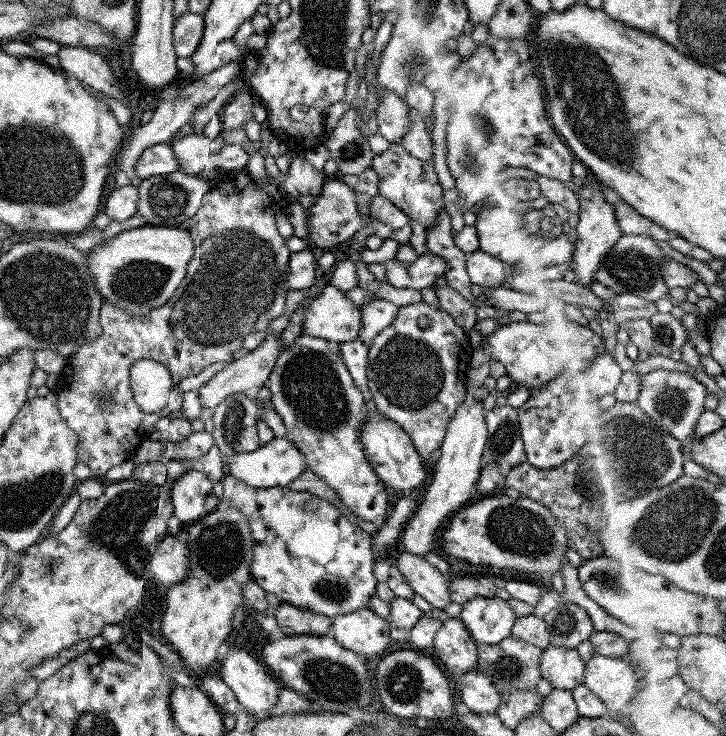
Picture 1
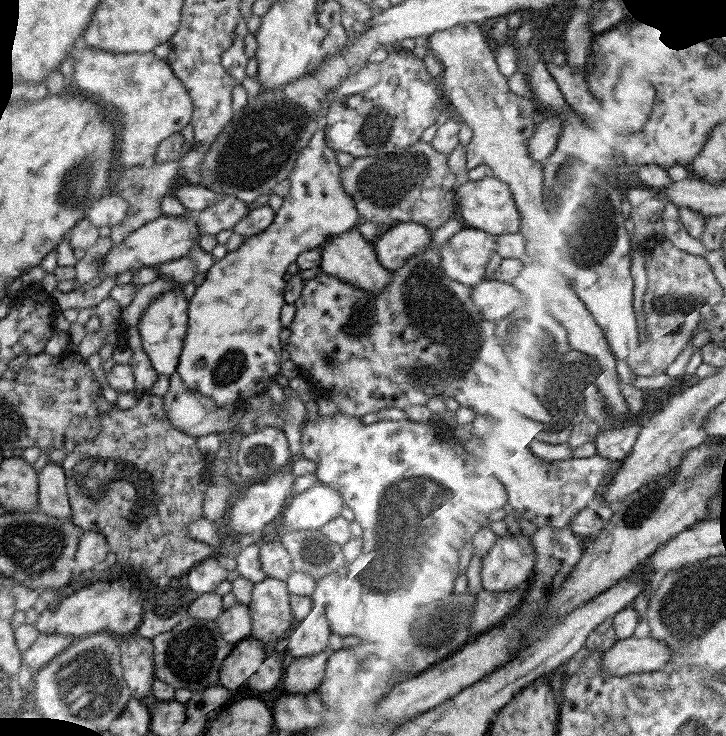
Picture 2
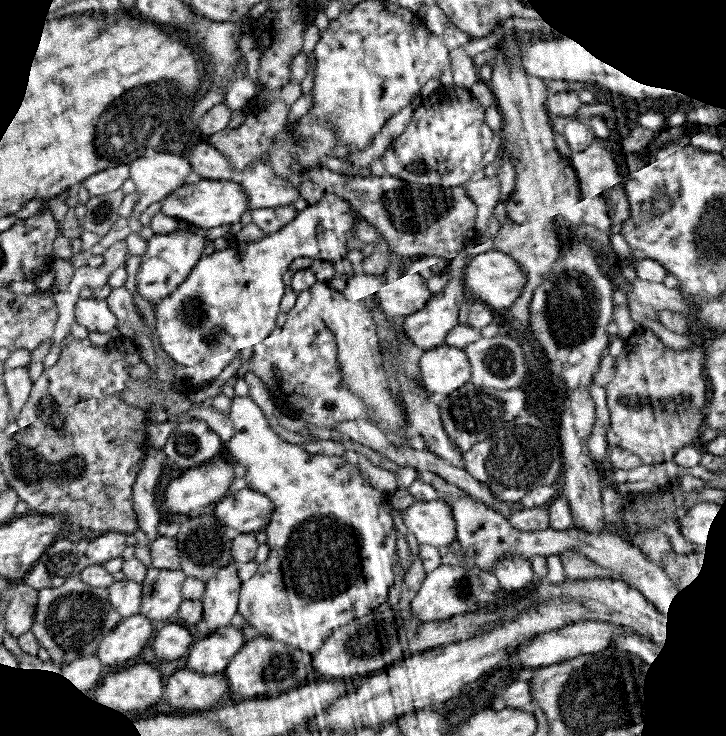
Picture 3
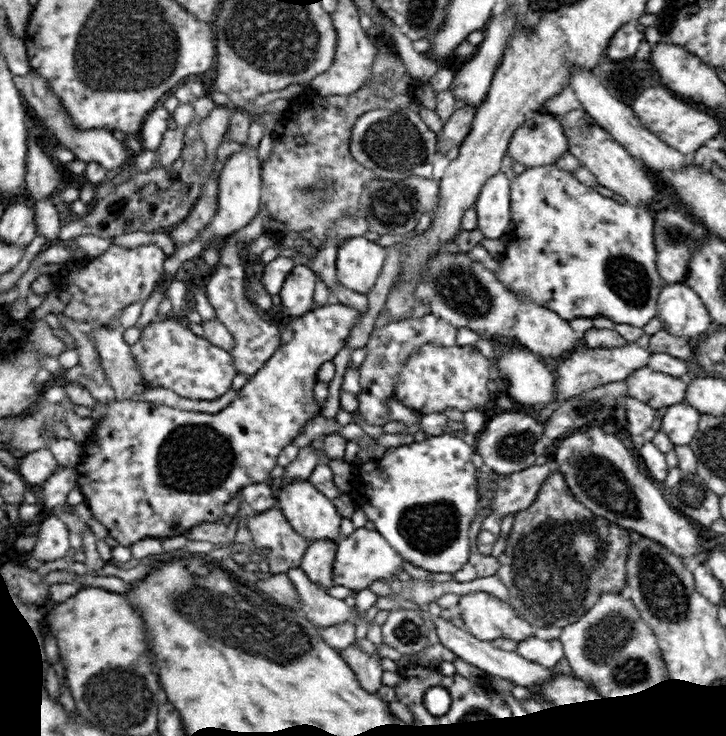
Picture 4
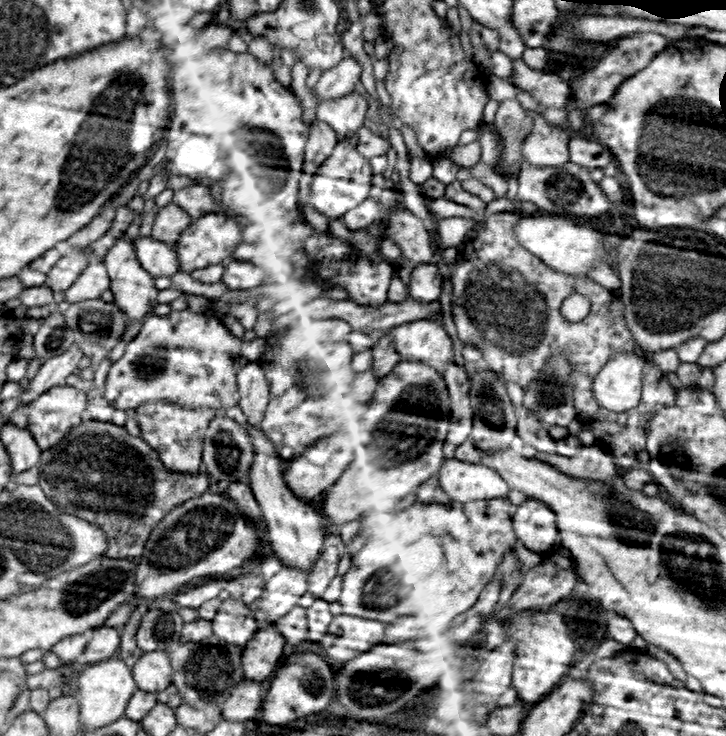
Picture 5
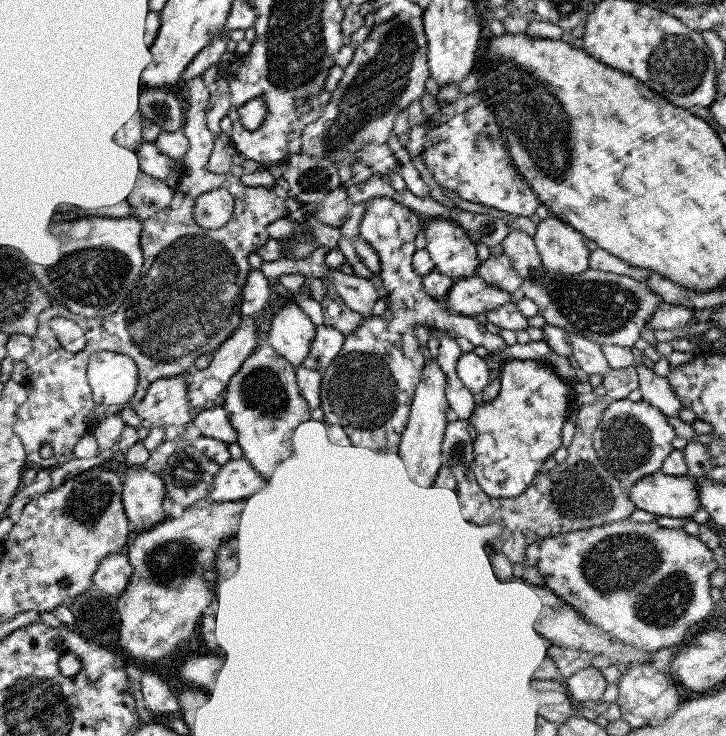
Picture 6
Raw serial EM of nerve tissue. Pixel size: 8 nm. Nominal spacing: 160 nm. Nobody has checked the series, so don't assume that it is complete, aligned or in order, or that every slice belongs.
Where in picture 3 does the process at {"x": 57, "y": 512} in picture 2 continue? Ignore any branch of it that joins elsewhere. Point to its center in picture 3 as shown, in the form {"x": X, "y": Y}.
{"x": 18, "y": 385}

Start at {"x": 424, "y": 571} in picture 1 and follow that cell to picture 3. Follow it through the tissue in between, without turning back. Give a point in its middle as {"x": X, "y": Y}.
{"x": 161, "y": 590}

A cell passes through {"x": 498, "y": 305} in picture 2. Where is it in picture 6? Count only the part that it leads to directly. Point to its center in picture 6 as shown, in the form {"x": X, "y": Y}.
{"x": 290, "y": 333}

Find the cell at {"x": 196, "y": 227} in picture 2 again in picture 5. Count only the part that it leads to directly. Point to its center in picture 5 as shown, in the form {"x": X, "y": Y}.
{"x": 210, "y": 240}

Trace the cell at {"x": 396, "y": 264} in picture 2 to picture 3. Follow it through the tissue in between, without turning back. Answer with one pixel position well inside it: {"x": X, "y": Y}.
{"x": 400, "y": 293}

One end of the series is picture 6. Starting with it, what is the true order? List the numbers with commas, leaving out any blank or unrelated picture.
6, 1, 5, 4, 3, 2

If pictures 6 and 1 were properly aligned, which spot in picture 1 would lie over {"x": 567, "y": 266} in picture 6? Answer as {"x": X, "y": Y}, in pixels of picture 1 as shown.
{"x": 604, "y": 224}

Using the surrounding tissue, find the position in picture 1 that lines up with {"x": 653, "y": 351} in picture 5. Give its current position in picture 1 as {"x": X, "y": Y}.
{"x": 77, "y": 362}

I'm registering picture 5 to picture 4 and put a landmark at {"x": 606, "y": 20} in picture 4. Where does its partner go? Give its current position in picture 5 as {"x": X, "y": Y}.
{"x": 649, "y": 617}

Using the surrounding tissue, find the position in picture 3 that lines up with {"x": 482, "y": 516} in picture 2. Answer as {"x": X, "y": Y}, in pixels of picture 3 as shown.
{"x": 425, "y": 550}

